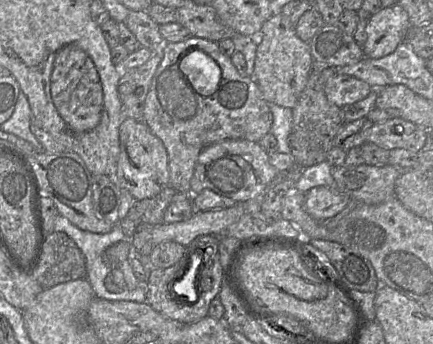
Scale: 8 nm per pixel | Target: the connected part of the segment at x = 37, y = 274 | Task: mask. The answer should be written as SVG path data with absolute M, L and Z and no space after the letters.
M51 232L32 276L43 289L85 278L84 255L65 233Z

